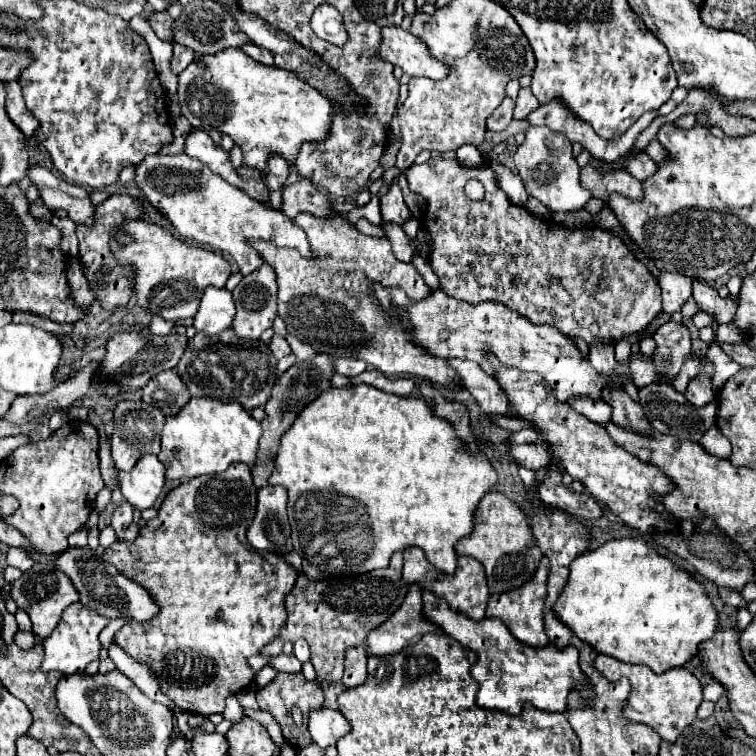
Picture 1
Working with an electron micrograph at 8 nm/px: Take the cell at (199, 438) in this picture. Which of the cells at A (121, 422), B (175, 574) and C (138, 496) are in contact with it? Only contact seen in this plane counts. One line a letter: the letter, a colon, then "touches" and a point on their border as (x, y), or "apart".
A: touches (160, 435)
B: touches (222, 471)
C: touches (163, 465)

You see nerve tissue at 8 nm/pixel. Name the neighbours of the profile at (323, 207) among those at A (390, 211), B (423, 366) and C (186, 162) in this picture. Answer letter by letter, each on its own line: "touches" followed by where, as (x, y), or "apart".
A: apart
B: touches (313, 214)
C: touches (284, 214)

